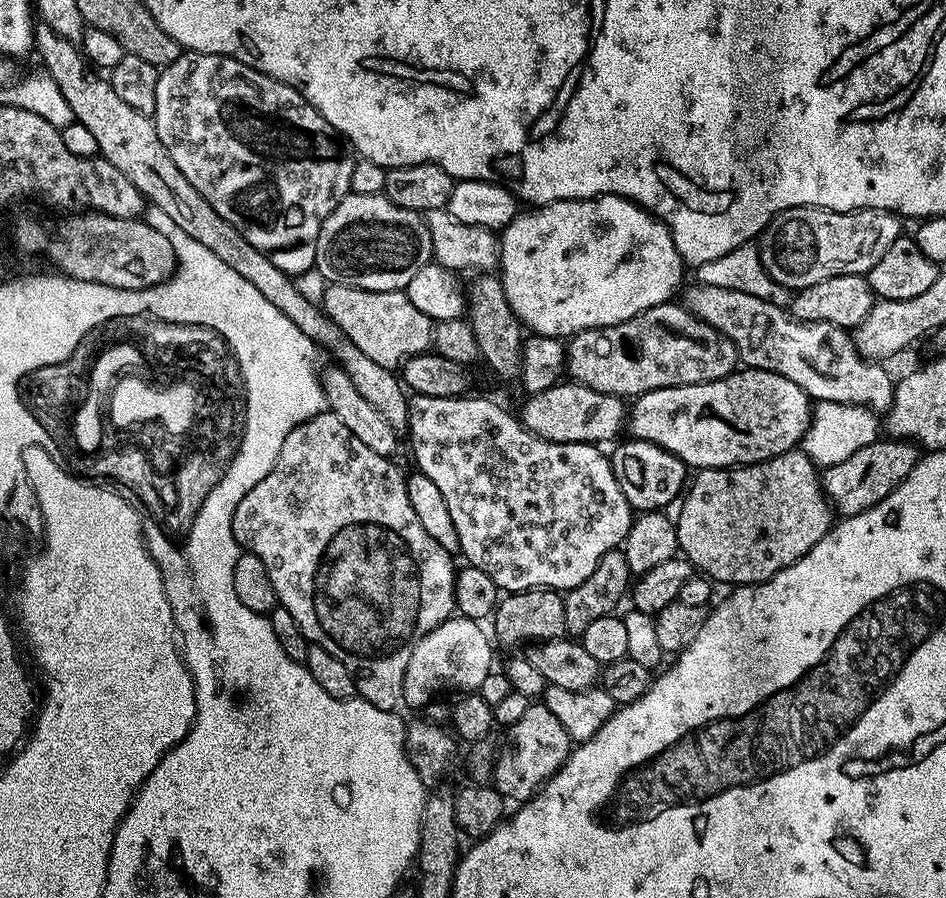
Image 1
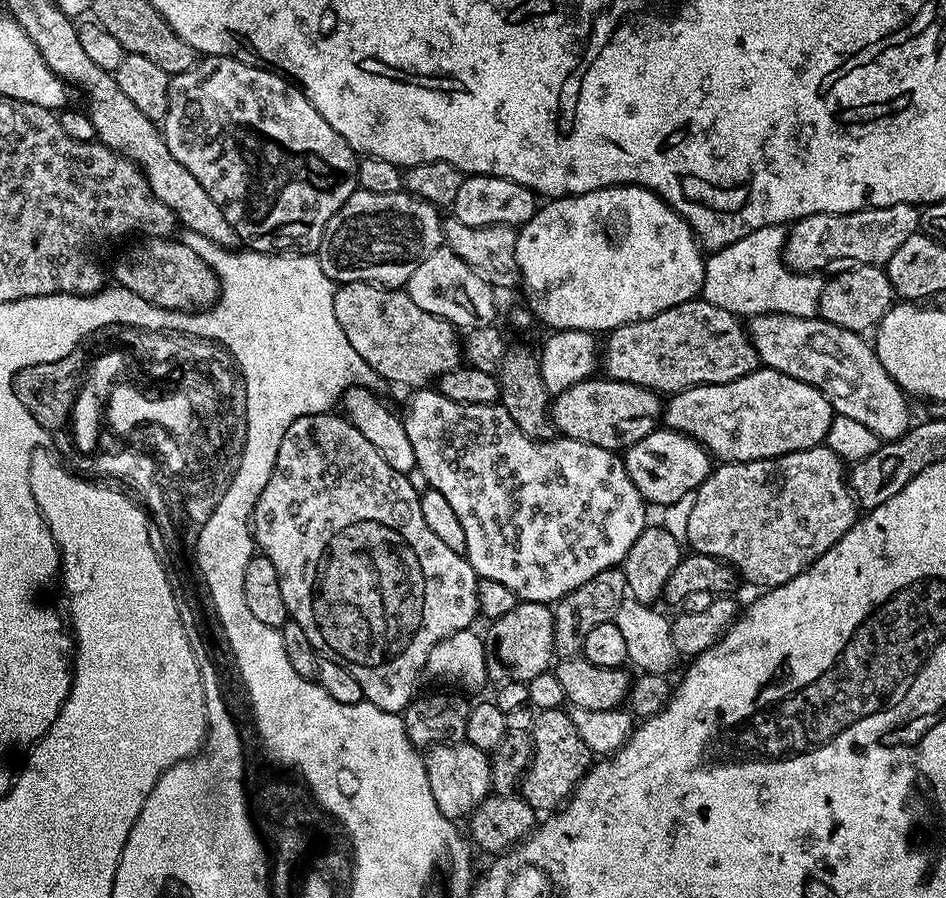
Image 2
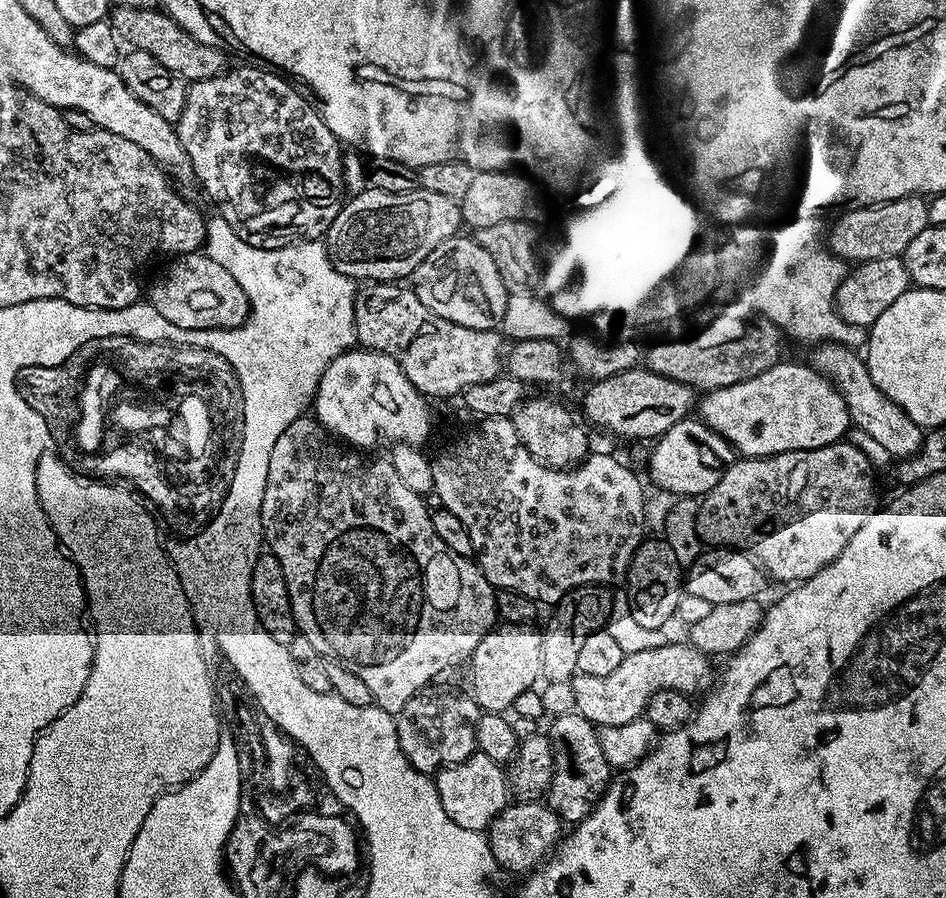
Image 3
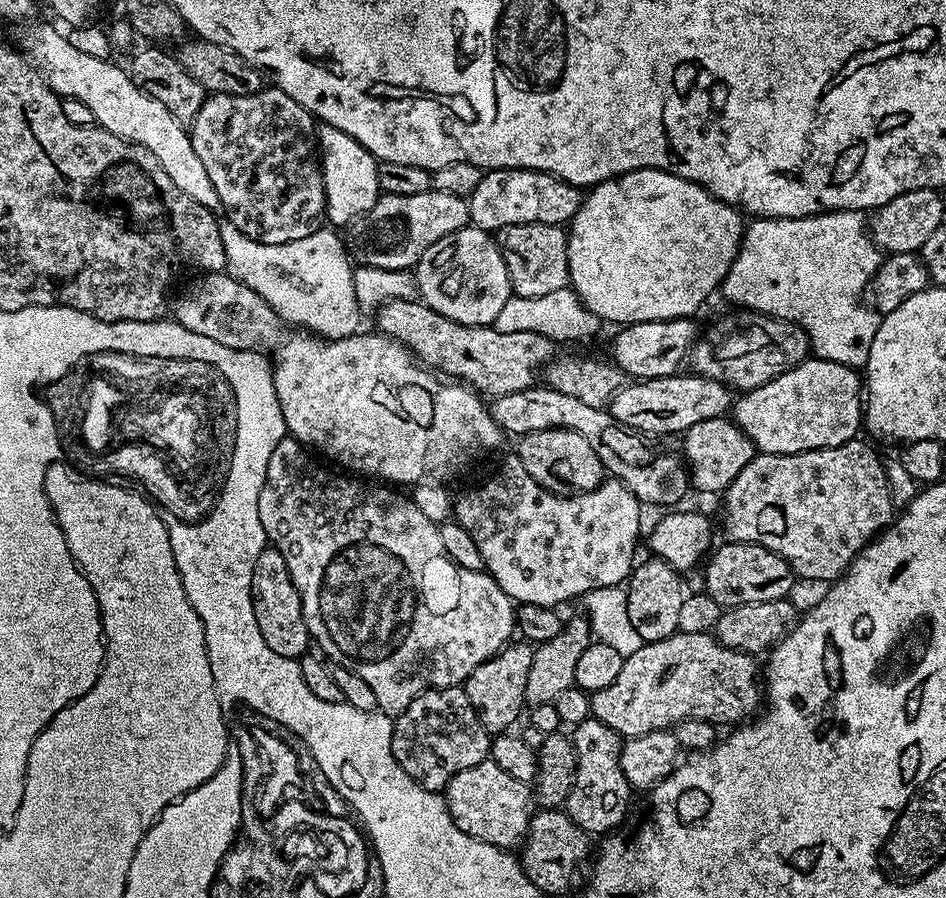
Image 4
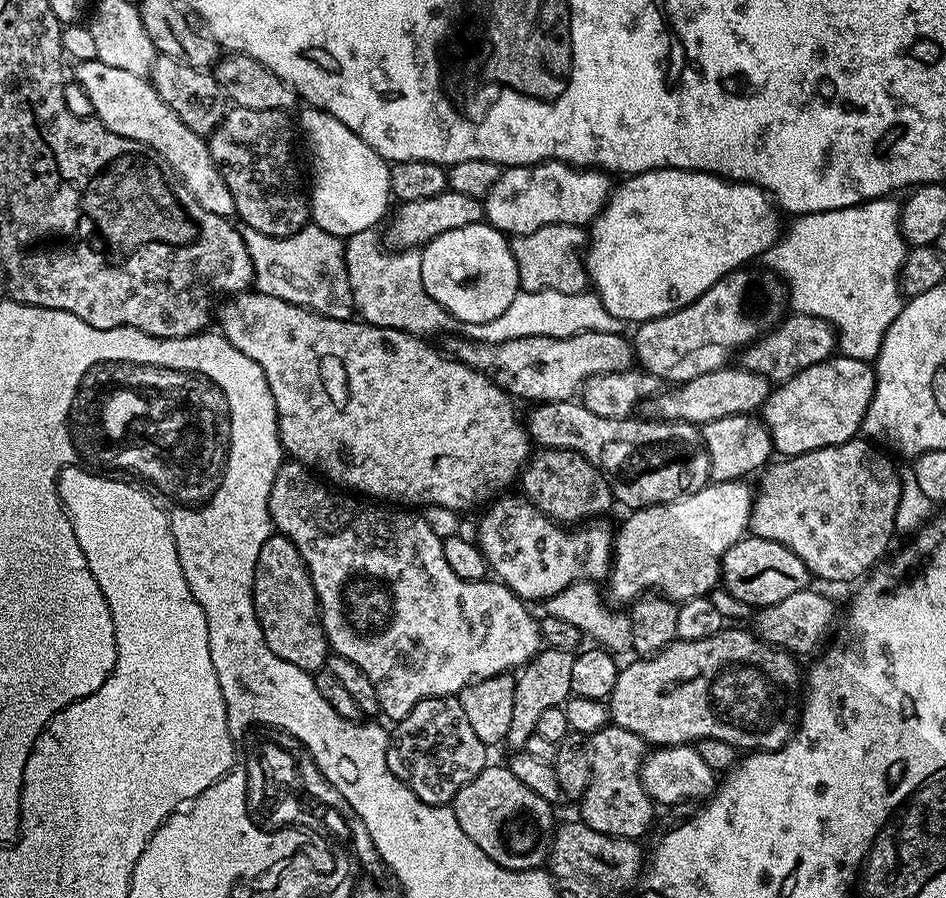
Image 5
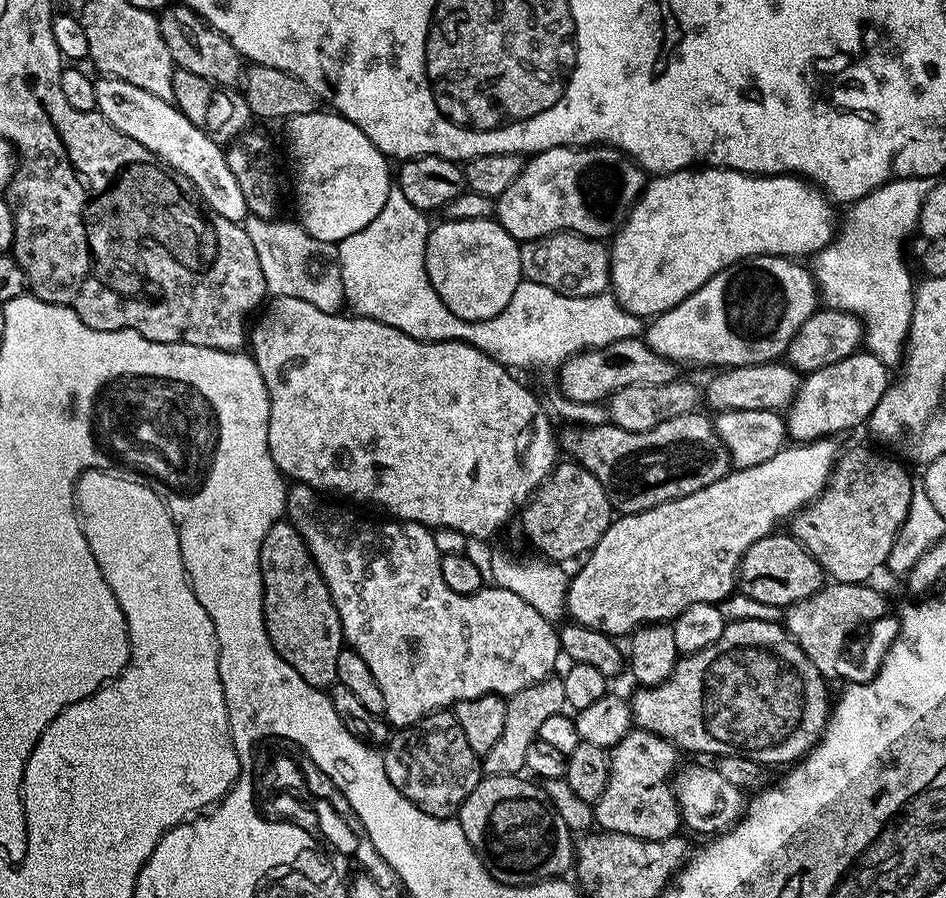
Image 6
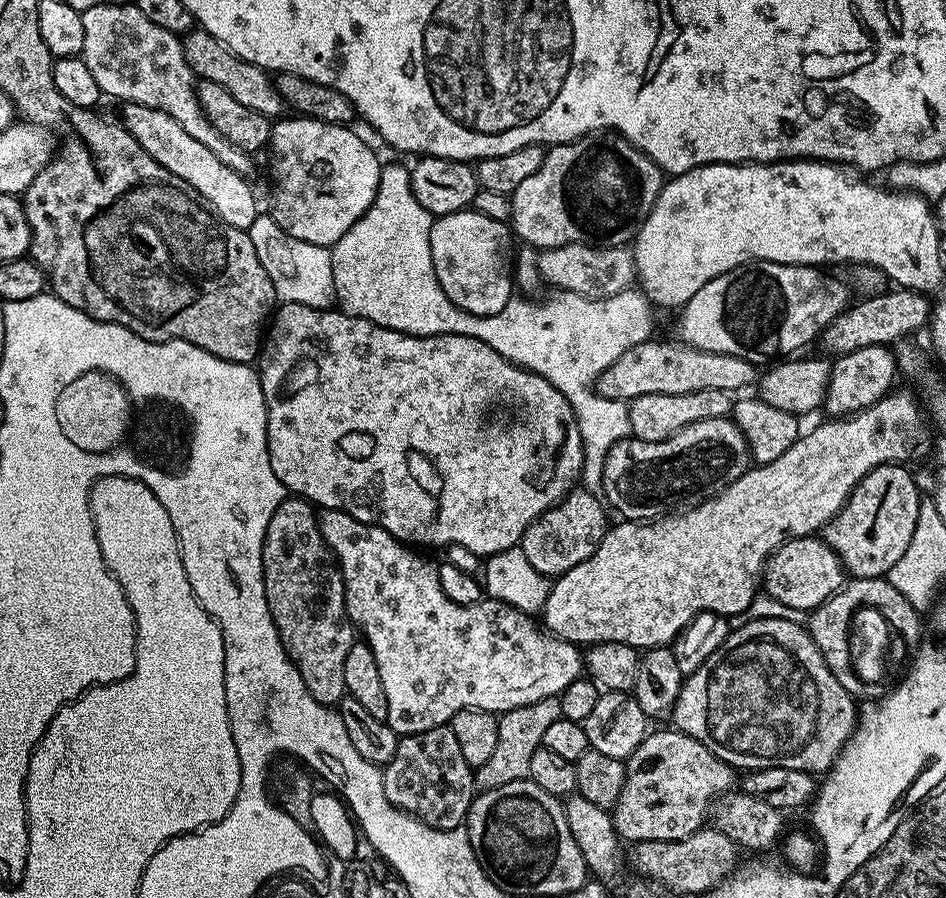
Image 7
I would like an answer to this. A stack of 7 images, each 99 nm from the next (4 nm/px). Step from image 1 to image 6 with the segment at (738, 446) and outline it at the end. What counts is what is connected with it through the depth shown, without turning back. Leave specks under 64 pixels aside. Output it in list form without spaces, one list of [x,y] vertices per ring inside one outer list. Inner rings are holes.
[[[861,350],[850,358],[842,358],[842,362],[834,362],[834,366],[807,373],[786,409],[787,435],[796,442],[811,442],[839,437],[839,432],[848,432],[859,424],[861,427],[889,386],[888,372],[889,365]]]

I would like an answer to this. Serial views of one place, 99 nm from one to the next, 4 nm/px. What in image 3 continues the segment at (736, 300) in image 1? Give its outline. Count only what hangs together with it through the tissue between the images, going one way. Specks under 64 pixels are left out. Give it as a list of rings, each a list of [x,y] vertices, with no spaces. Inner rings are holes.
[[[818,344],[811,349],[812,357],[810,363],[816,371],[822,373],[827,380],[834,385],[842,394],[846,402],[848,419],[855,427],[862,429],[870,438],[874,438],[885,450],[890,450],[890,454],[897,461],[912,456],[922,446],[926,432],[915,424],[901,408],[878,386],[874,386],[874,378],[870,378],[865,357],[855,348],[848,348],[844,344]]]

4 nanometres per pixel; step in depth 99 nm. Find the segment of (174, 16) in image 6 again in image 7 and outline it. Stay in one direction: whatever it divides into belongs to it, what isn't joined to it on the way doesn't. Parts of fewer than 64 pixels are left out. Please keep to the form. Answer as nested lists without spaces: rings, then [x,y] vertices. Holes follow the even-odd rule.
[[[193,30],[184,36],[182,41],[186,62],[195,72],[197,79],[215,82],[218,86],[225,87],[242,106],[258,110],[266,117],[276,118],[283,113],[282,110],[285,111],[286,106],[277,92],[275,81],[265,69],[246,62],[209,32]]]

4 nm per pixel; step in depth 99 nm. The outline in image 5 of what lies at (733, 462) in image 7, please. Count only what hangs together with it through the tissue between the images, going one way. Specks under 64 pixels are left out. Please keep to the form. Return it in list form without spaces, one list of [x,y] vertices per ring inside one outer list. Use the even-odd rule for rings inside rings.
[[[575,399],[559,400],[549,404],[536,404],[533,412],[526,416],[529,437],[537,440],[540,448],[565,448],[586,457],[595,468],[608,478],[612,499],[617,505],[625,504],[628,510],[649,508],[655,504],[674,502],[686,494],[694,494],[710,480],[710,458],[700,436],[700,428],[694,424],[677,420],[653,420],[651,418],[629,418],[615,420],[601,418],[586,410],[583,402]]]

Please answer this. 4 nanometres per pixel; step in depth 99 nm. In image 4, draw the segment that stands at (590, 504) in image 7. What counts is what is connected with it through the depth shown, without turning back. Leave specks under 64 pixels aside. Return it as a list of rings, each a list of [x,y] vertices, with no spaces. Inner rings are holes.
[[[569,428],[534,430],[519,437],[514,455],[526,466],[526,474],[534,478],[546,490],[557,492],[559,496],[577,496],[580,492],[594,490],[606,479],[606,473],[598,454],[590,447],[590,442]]]

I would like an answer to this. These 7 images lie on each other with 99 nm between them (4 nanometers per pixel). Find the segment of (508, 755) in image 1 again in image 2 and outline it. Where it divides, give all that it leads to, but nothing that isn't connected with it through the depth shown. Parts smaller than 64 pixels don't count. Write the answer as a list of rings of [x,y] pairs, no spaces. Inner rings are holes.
[[[563,707],[541,708],[532,724],[532,759],[518,787],[519,795],[537,814],[551,814],[571,796],[576,785],[594,763],[594,753],[578,734]]]

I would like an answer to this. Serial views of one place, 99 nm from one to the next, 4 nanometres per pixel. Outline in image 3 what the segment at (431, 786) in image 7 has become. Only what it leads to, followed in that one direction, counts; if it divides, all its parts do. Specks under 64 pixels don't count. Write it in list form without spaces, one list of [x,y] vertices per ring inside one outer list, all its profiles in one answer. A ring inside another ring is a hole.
[[[429,686],[406,702],[396,714],[399,746],[411,765],[419,772],[432,774],[442,767],[464,761],[477,751],[477,722],[480,707],[467,691]]]

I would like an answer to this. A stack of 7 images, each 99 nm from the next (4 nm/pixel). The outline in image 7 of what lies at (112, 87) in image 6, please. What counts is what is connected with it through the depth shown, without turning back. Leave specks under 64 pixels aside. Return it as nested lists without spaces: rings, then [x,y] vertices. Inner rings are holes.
[[[125,103],[122,109],[124,109],[124,117],[122,117],[124,129],[138,141],[142,150],[146,150],[146,154],[150,154],[154,162],[166,166],[170,174],[182,178],[182,182],[190,182],[190,186],[198,190],[200,199],[209,209],[214,210],[220,219],[230,226],[245,230],[256,221],[258,215],[256,196],[248,185],[249,181],[220,162],[218,155],[211,153],[202,142],[190,138],[170,114],[152,109],[150,106],[131,103]]]

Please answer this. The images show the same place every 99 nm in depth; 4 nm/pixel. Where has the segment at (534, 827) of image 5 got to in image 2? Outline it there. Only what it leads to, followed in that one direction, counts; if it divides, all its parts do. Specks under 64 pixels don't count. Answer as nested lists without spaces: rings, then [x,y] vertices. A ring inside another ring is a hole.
[[[467,742],[434,744],[423,753],[423,758],[434,806],[447,820],[463,821],[492,792],[489,753],[478,750],[478,746]]]

